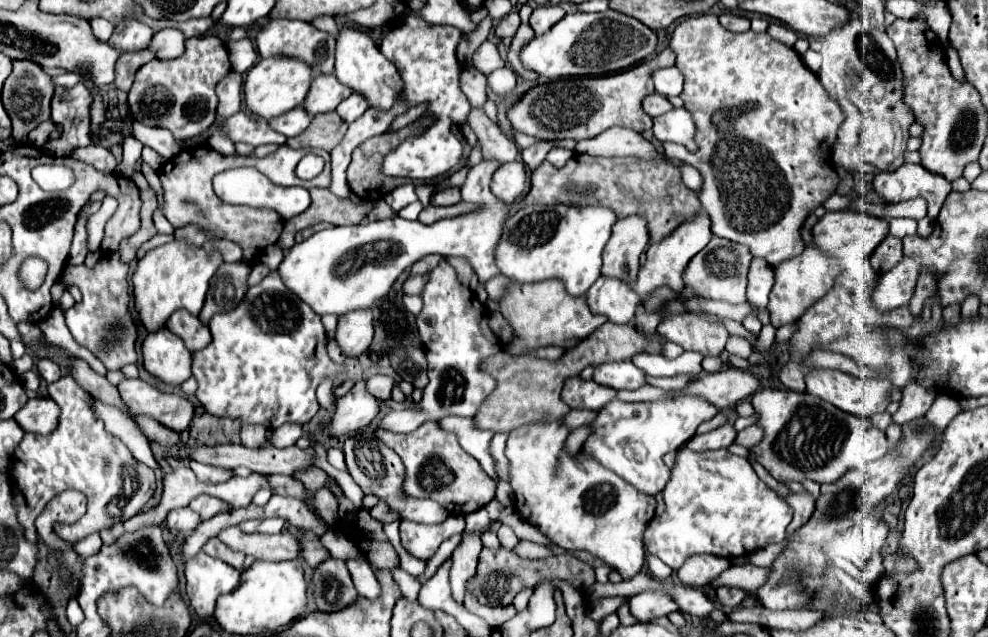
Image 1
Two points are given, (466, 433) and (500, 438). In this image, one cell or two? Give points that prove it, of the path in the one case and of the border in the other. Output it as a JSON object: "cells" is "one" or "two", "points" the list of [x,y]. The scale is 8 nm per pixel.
{"cells":"two","points":[[496,432],[496,435],[493,437],[492,440],[491,452],[496,459],[497,471]]}

